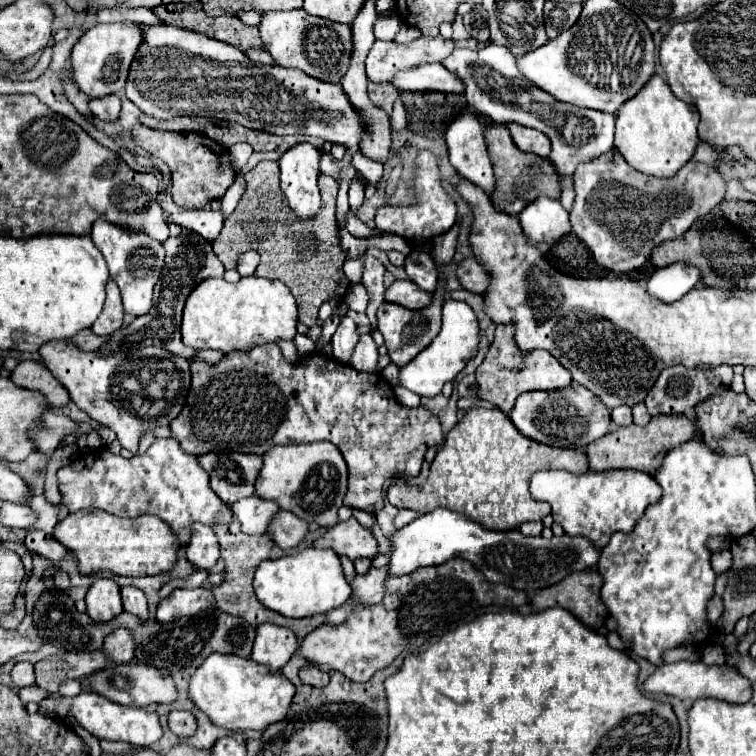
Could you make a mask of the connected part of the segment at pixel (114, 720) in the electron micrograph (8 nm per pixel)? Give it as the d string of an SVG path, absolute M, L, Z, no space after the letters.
M80 693L76 697L60 697L58 699L47 698L38 704L38 712L44 715L57 715L57 713L72 713L78 723L98 739L108 741L126 741L136 747L148 747L156 743L162 737L162 727L158 721L158 715L152 711L144 711L140 707L124 707L118 705L98 693Z

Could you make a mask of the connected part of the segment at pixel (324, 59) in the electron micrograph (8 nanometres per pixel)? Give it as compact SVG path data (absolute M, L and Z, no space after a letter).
M304 9L276 11L262 15L260 35L266 51L280 67L294 67L326 83L340 83L352 59L352 29L344 23L332 23L308 15Z

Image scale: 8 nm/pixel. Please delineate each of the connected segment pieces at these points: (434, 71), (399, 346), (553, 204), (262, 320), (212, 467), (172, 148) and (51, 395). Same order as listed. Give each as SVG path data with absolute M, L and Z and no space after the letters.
M440 63L414 67L396 75L392 83L398 91L448 91L448 93L462 93L464 81L448 69L442 69Z
M440 283L434 291L434 301L428 309L410 311L402 305L396 305L396 303L382 303L378 307L378 331L384 335L384 345L388 349L392 363L396 363L398 367L404 367L406 363L410 363L438 335L440 325L442 325L442 305L444 305L442 291L444 291L444 285Z
M538 197L532 201L532 205L526 205L518 217L526 237L534 243L558 241L562 235L570 233L568 211L560 205L558 199Z
M240 277L236 283L228 283L226 279L204 279L194 293L188 295L184 313L182 313L182 341L194 349L218 349L222 353L230 351L248 351L254 345L276 343L280 339L292 341L296 335L296 301L290 289L276 279L260 279L260 277Z
M204 453L198 459L210 475L212 489L226 505L254 495L254 481L262 469L262 457L246 453Z
M138 123L132 129L132 139L138 147L150 151L154 157L160 157L162 161L168 163L172 173L172 199L180 207L202 209L212 199L222 199L226 189L236 179L236 171L230 165L228 149L202 133L156 131Z
M36 361L18 363L18 367L12 371L10 379L14 383L18 383L20 387L44 393L48 397L48 403L56 409L64 407L70 401L68 391L56 381L56 377L52 377L52 373L44 365L36 363Z

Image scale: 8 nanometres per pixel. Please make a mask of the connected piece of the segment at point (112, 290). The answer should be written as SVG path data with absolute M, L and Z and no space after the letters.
M110 279L106 285L106 303L104 309L100 313L100 317L96 319L96 323L92 325L92 331L96 335L110 335L116 329L122 327L122 317L124 317L124 309L122 309L122 299L120 299L120 289L118 285Z

